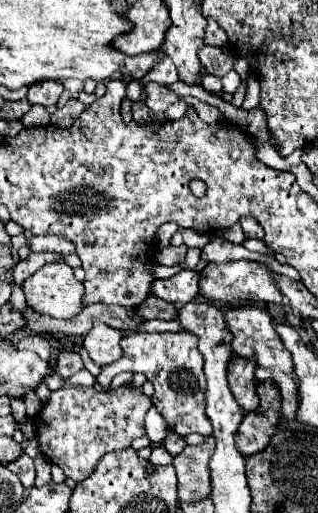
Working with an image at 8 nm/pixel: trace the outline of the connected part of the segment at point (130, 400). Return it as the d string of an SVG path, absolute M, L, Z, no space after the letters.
M129 385L115 391L95 391L93 387L61 387L51 393L49 403L43 405L41 413L33 419L37 429L37 441L41 453L57 467L63 469L65 477L73 481L87 479L97 463L109 451L121 451L131 447L131 441L145 435L145 415L151 407L151 399L141 389Z

